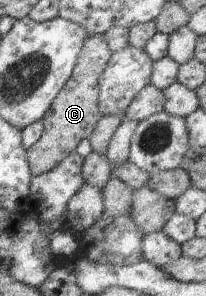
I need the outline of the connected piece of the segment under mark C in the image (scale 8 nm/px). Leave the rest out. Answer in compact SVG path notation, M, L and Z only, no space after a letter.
M103 34L89 36L85 39L77 65L73 69L73 75L65 83L55 101L52 109L45 116L46 128L41 135L41 139L27 150L29 169L33 176L55 169L69 153L76 152L81 141L88 139L95 130L95 125L102 117L98 107L98 86L99 81L113 57L107 41Z

